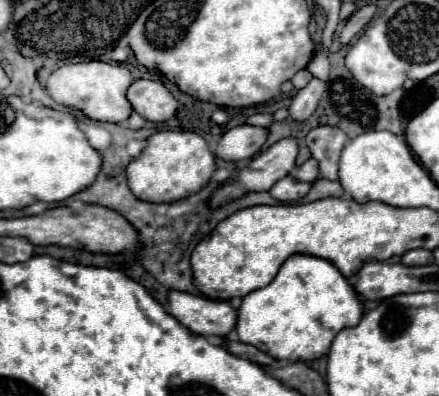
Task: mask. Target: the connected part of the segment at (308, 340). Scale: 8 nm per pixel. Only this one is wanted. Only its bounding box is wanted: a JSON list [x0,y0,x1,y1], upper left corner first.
[236,256,362,360]

